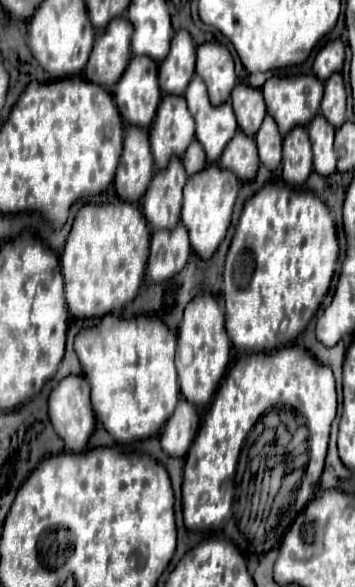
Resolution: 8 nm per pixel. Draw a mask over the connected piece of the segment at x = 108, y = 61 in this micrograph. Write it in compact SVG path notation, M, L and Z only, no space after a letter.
M126 17L112 19L104 31L96 33L84 77L96 85L112 87L128 65L132 33L134 25Z

